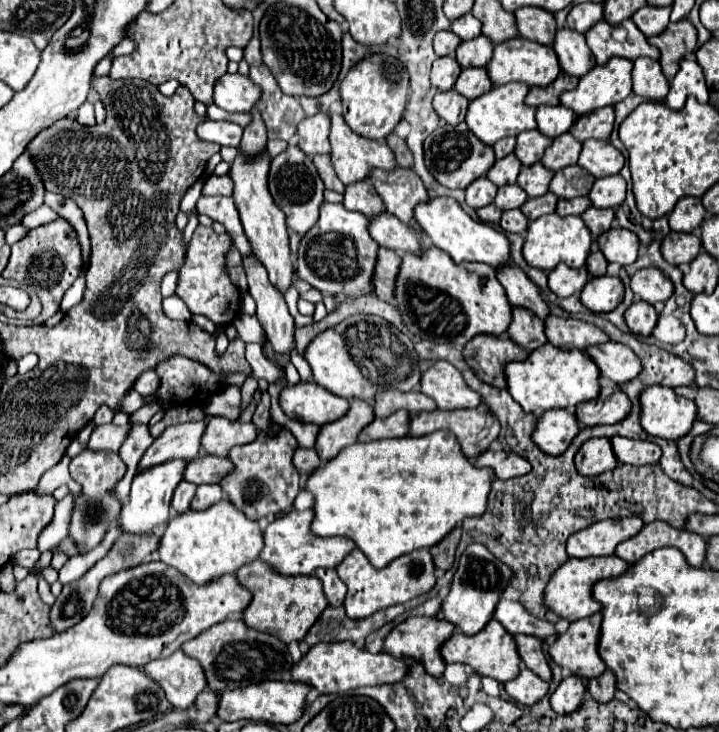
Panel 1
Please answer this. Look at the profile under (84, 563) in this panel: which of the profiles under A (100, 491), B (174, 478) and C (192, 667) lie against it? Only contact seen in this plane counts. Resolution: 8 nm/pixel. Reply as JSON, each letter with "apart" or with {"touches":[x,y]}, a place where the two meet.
{"A":{"touches":[100,542]},"B":{"touches":[120,528]},"C":"apart"}

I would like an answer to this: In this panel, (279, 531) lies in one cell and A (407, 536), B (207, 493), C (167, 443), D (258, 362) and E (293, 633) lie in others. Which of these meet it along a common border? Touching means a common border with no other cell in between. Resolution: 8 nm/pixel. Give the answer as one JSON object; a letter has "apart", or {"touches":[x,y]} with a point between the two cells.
{"A":{"touches":[329,536]},"B":"apart","C":"apart","D":"apart","E":{"touches":[280,572]}}

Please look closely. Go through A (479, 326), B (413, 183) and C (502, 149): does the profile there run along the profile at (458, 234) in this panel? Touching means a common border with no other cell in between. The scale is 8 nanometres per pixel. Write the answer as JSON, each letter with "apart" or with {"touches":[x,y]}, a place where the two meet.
{"A":{"touches":[465,261]},"B":{"touches":[416,206]},"C":"apart"}

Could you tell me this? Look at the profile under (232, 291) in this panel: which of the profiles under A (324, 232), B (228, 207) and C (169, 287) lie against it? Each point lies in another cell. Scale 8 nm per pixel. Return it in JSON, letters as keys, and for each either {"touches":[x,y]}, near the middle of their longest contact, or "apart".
{"A":"apart","B":{"touches":[232,237]},"C":{"touches":[177,282]}}

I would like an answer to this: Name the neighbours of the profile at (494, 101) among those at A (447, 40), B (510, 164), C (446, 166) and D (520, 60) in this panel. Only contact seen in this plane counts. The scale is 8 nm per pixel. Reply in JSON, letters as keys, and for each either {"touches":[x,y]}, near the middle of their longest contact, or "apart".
{"A":"apart","B":"apart","C":{"touches":[476,136]},"D":{"touches":[512,82]}}

